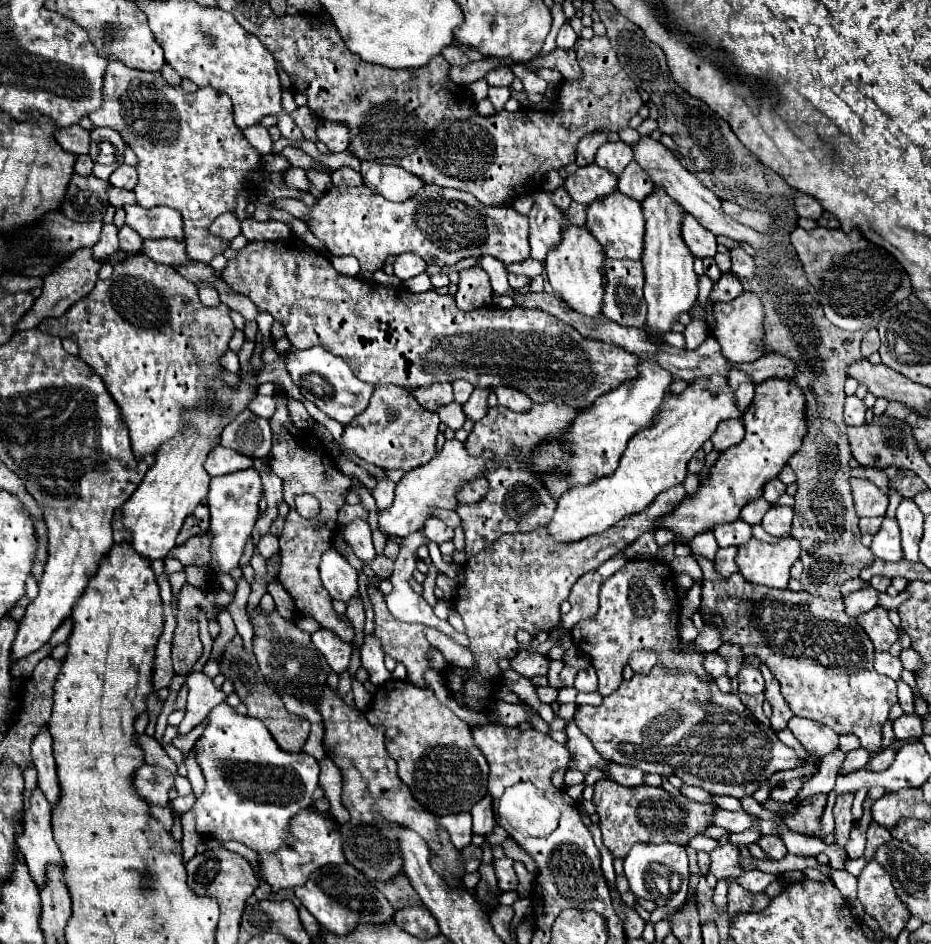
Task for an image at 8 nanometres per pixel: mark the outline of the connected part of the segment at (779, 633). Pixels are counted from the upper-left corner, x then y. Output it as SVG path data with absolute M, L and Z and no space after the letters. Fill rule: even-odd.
M701 554L693 556L703 570L703 622L713 624L713 614L719 614L723 618L723 642L741 646L743 656L759 656L761 664L765 664L779 680L781 694L795 716L827 724L837 734L855 734L865 750L877 750L881 746L881 728L887 722L891 706L897 704L897 686L895 680L877 674L877 670L873 668L875 648L869 642L865 630L861 630L861 626L857 624L857 620L845 612L843 596L823 598L805 592L791 592L787 588L781 590L759 586L745 580L739 572L735 572L731 578L723 578L715 570L713 560Z

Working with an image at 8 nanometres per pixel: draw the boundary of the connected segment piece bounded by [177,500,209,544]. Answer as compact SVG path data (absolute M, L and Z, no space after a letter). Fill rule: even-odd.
M205 500L193 510L193 514L187 516L179 536L177 536L177 544L185 544L189 538L197 536L197 534L205 534L209 530L209 508L205 506Z

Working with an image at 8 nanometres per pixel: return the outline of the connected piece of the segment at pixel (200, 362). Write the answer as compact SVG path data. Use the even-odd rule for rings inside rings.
M135 254L115 264L111 278L97 280L97 286L85 298L75 302L63 316L45 318L39 330L59 338L71 338L79 344L79 358L103 378L109 394L117 402L129 428L133 454L139 460L155 456L163 442L183 432L185 422L181 414L199 406L199 394L203 402L229 408L231 386L221 378L225 370L221 356L229 350L229 340L235 332L229 306L203 306L193 282L185 280L173 266L157 264L145 254Z

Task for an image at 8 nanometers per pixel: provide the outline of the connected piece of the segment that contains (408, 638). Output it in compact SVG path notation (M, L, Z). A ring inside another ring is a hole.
M369 584L367 586L367 594L369 594L369 600L371 600L373 610L375 610L375 636L381 640L385 654L389 654L397 662L405 664L405 668L407 668L407 680L411 684L427 688L427 682L425 682L423 674L431 666L431 650L433 650L433 646L425 638L425 632L423 632L425 624L407 624L407 622L401 622L401 620L393 618L393 614L385 606L385 594L377 586Z

